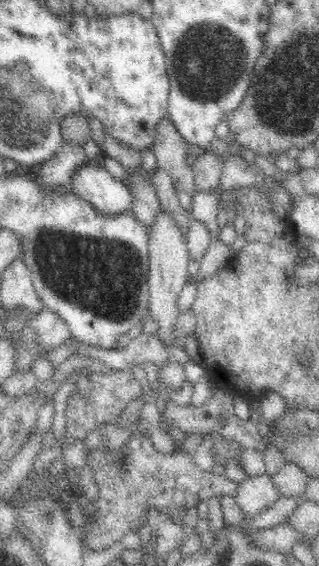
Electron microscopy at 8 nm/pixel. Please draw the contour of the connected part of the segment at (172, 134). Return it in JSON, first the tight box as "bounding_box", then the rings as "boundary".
{"bounding_box":[152,117,197,214],"boundary":[[[168,117],[161,118],[155,124],[152,150],[157,165],[171,176],[177,192],[180,192],[177,196],[180,205],[190,214],[191,197],[197,188],[192,167],[189,167],[186,160],[187,143]]]}

